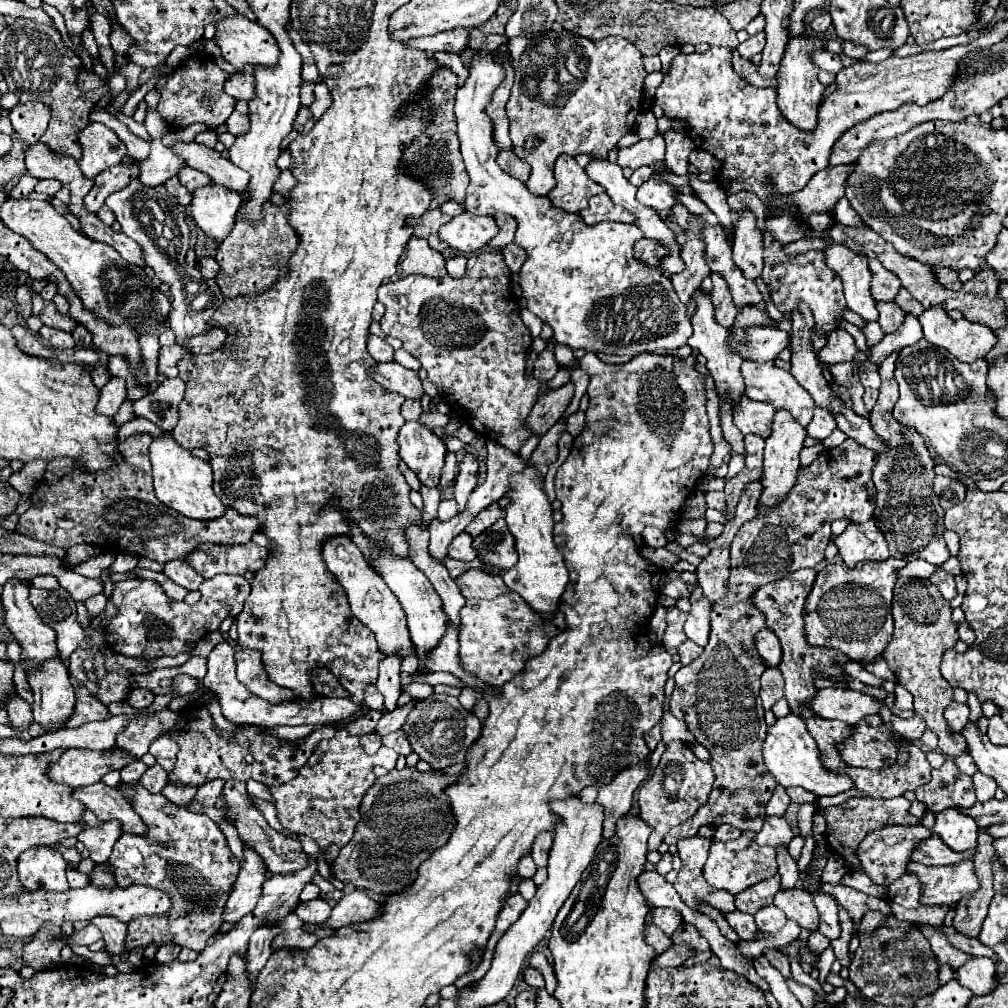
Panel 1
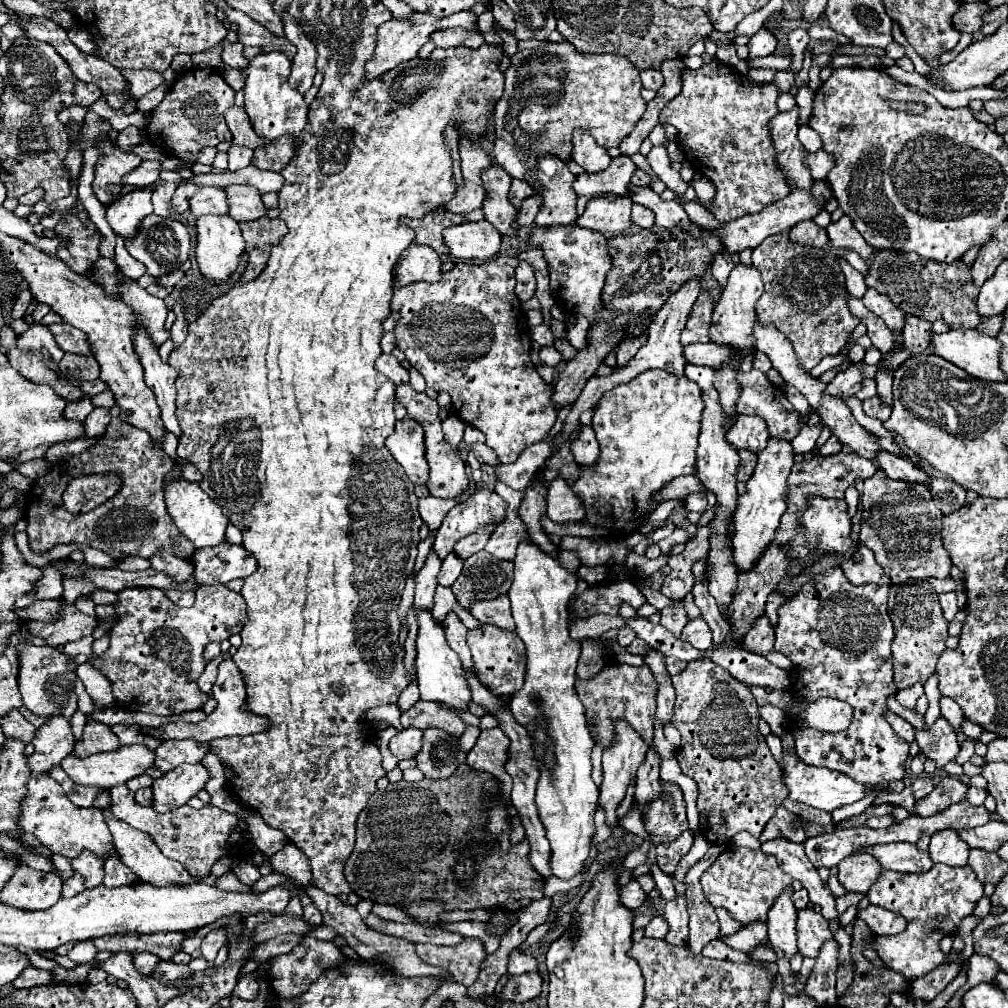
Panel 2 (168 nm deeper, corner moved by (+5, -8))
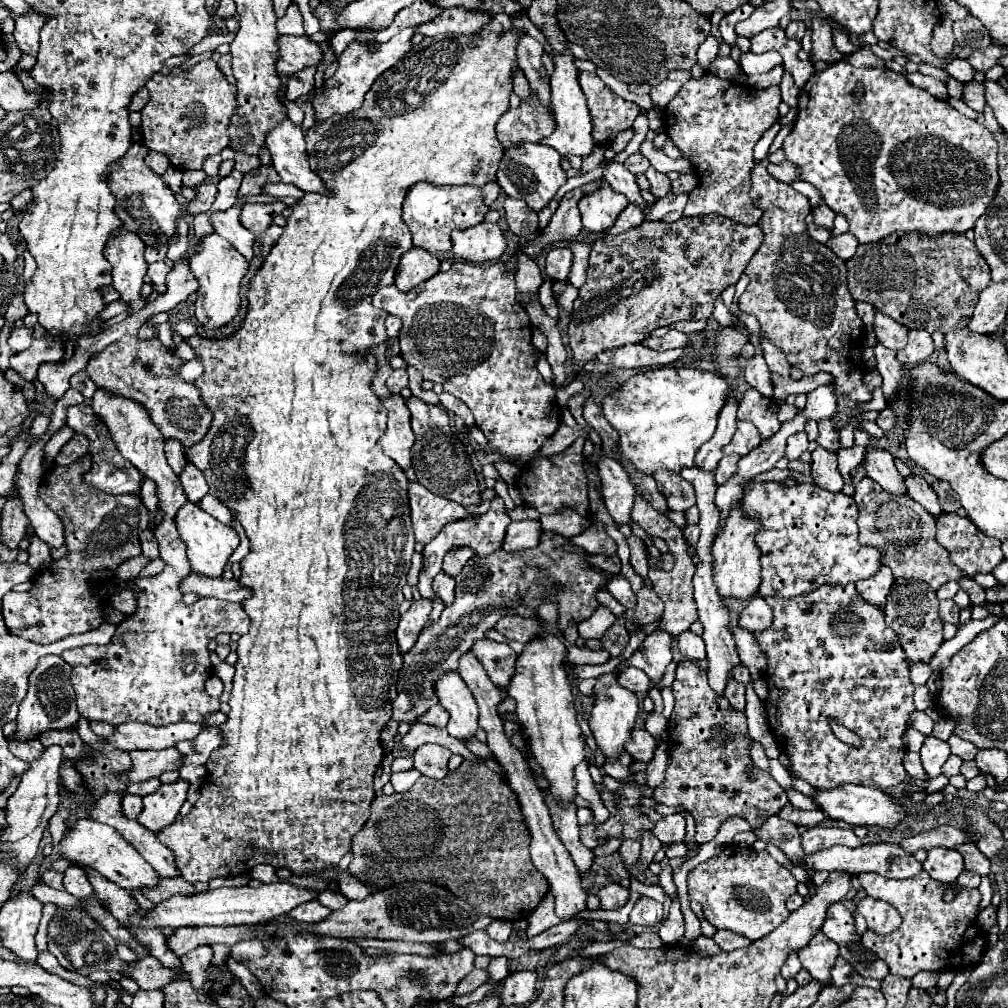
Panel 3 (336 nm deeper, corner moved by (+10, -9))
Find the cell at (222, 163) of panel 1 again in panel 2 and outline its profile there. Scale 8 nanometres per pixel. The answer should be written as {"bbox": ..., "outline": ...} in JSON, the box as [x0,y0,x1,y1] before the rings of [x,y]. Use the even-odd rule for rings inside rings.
{"bbox":[227,185,267,221],"outline":[[[231,185],[227,187],[229,195],[229,215],[235,221],[255,221],[267,215],[267,207],[261,201],[261,195],[255,187],[249,185]]]}

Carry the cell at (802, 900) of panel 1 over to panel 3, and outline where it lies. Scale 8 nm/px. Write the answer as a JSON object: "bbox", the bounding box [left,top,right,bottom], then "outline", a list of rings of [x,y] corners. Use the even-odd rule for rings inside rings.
{"bbox":[798,932,838,984],"outline":[[[816,932],[812,940],[800,948],[798,952],[802,966],[812,974],[812,978],[822,980],[824,984],[830,982],[830,968],[838,956],[838,946],[826,938],[826,934]]]}

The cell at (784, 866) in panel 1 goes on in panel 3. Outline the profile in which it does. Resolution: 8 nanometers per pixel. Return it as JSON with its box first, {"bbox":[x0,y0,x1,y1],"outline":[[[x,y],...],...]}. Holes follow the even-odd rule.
{"bbox":[782,952,802,980],"outline":[[[790,952],[788,954],[788,958],[786,958],[786,962],[784,962],[784,966],[782,966],[782,976],[788,980],[788,978],[794,978],[796,974],[798,974],[798,970],[800,970],[802,966],[800,966],[800,960],[798,960],[798,954],[794,954],[794,952]]]}

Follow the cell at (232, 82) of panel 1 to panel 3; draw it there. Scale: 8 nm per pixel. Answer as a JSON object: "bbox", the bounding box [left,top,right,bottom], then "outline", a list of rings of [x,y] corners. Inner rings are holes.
{"bbox":[234,150,260,172],"outline":[[[234,150],[234,162],[236,162],[236,170],[240,170],[240,172],[250,172],[250,170],[256,170],[258,166],[260,166],[260,158],[258,156],[246,156],[246,154],[242,154],[242,152],[238,152],[238,150]]]}

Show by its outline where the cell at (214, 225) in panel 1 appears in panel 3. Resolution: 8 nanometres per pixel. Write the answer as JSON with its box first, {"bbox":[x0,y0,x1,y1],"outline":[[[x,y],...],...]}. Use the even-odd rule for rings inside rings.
{"bbox":[190,232,248,328],"outline":[[[212,232],[200,238],[200,246],[196,254],[190,258],[190,270],[194,278],[198,280],[198,290],[196,290],[196,318],[202,326],[206,328],[218,328],[228,324],[240,306],[240,282],[248,270],[246,258],[220,234]]]}

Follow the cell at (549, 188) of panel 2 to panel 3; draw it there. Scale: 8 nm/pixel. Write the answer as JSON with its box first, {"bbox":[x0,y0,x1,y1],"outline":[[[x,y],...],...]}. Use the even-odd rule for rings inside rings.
{"bbox":[498,144,568,212],"outline":[[[528,144],[528,146],[514,146],[512,150],[506,150],[504,156],[498,162],[498,184],[510,198],[522,198],[528,202],[528,206],[534,212],[540,212],[550,204],[550,200],[556,196],[558,188],[566,184],[568,176],[560,166],[562,156],[546,144]]]}

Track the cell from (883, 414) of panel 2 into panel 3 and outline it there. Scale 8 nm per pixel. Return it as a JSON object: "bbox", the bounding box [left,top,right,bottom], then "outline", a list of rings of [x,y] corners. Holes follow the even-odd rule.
{"bbox":[876,408,896,432],"outline":[[[884,408],[884,410],[878,414],[878,418],[876,418],[876,424],[878,424],[882,430],[886,430],[886,432],[892,430],[894,422],[896,422],[896,418],[894,418],[894,414],[892,414],[890,408]]]}

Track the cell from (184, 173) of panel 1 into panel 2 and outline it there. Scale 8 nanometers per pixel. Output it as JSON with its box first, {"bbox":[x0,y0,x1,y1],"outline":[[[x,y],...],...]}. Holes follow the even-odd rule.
{"bbox":[191,187,229,219],"outline":[[[199,187],[191,199],[191,213],[195,219],[203,215],[221,215],[227,211],[229,211],[229,203],[223,189]]]}

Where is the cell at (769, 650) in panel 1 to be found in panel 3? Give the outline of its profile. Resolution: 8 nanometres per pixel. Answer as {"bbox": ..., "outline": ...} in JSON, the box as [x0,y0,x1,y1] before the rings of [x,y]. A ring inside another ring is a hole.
{"bbox":[738,598,772,632],"outline":[[[754,598],[744,612],[740,614],[738,626],[748,630],[748,632],[762,632],[768,630],[772,624],[772,610],[770,606],[764,602],[764,598]]]}

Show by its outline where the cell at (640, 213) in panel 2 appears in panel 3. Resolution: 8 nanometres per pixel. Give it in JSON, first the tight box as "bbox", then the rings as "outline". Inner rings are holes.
{"bbox":[606,204,642,234],"outline":[[[628,204],[626,210],[620,214],[620,218],[616,220],[616,226],[612,226],[612,230],[606,230],[606,234],[622,234],[634,226],[642,224],[642,210],[636,204]]]}

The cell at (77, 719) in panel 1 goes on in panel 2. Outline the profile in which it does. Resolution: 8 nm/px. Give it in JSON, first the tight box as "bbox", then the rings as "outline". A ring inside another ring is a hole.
{"bbox":[75,723,119,757],"outline":[[[87,723],[81,741],[75,743],[75,755],[77,757],[89,757],[93,753],[101,753],[101,751],[111,751],[111,749],[119,749],[119,739],[115,737],[115,733],[103,725],[103,723]]]}

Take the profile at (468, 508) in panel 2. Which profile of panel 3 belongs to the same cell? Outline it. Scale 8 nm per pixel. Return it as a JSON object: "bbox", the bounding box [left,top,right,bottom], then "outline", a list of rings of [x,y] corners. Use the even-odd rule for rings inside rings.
{"bbox":[418,496,512,622],"outline":[[[494,496],[494,498],[490,500],[490,510],[488,510],[486,514],[468,516],[468,518],[460,518],[460,520],[448,522],[448,524],[440,530],[440,534],[438,534],[428,546],[424,546],[424,552],[422,552],[422,554],[424,554],[424,572],[422,572],[420,578],[418,578],[418,590],[420,590],[420,594],[422,594],[424,598],[430,598],[430,600],[434,602],[434,608],[432,608],[432,614],[430,614],[430,620],[432,620],[432,622],[434,622],[436,618],[440,618],[440,612],[444,610],[442,602],[434,596],[432,578],[442,570],[442,558],[446,556],[446,552],[452,550],[452,548],[456,548],[456,546],[468,546],[468,548],[476,550],[478,554],[490,554],[490,552],[494,552],[494,550],[500,548],[500,544],[502,544],[502,540],[504,540],[504,534],[506,534],[506,528],[508,528],[510,522],[512,522],[512,520],[510,520],[510,516],[508,516],[508,512],[506,512],[506,508],[504,508],[502,498],[500,498],[500,496]]]}

